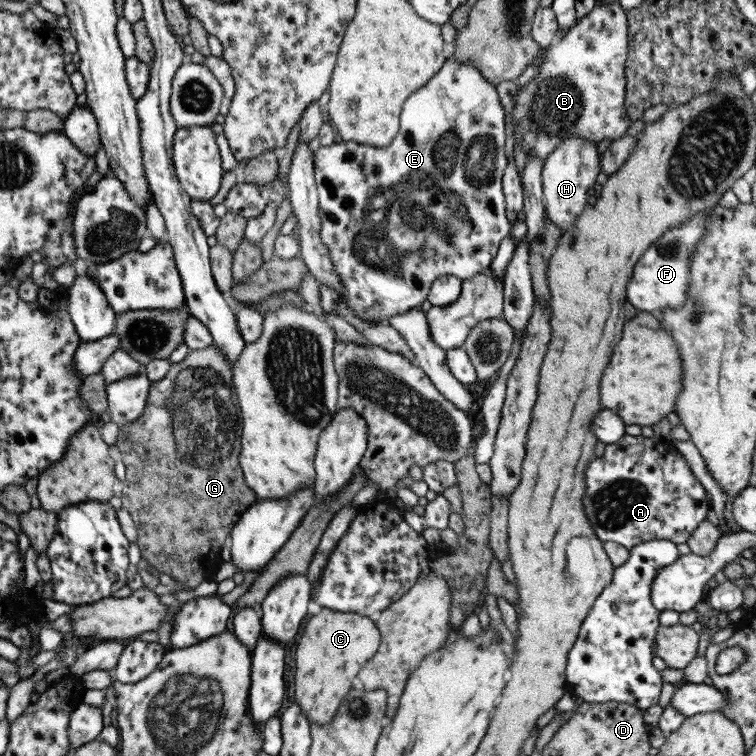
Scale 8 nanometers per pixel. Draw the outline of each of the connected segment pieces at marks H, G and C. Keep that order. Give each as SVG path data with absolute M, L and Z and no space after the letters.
M570 135L562 140L543 162L541 183L546 217L556 223L561 232L567 231L588 206L587 192L594 186L597 174L600 174L600 161L601 156L594 143L588 143L576 135Z
M216 344L205 349L188 351L184 360L179 363L172 363L170 370L163 379L151 381L151 387L147 398L147 407L144 412L132 424L122 427L119 430L115 445L119 448L123 457L122 464L127 467L127 479L123 481L122 502L123 508L131 514L137 531L137 545L141 552L141 558L148 560L160 574L169 574L183 588L196 588L196 570L200 568L207 578L211 578L215 569L221 564L221 548L226 545L226 538L232 533L232 529L242 514L258 502L254 492L248 488L242 470L240 469L239 454L241 451L241 410L237 393L234 392L232 366L226 360L224 354L216 348Z
M322 608L318 615L310 619L304 628L304 633L297 646L296 658L294 658L294 662L296 662L295 701L306 713L310 724L325 725L331 722L344 698L350 692L352 680L356 678L360 668L375 655L380 641L381 632L372 617L355 612L345 613Z

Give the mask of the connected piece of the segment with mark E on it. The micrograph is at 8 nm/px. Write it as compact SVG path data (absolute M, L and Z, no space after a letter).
M450 55L442 68L422 88L413 92L403 104L400 114L400 130L394 140L384 148L377 149L369 144L353 141L332 143L321 146L313 154L315 183L319 194L319 215L321 218L320 236L330 251L332 266L344 285L344 301L356 316L370 324L379 324L388 320L390 315L402 314L410 309L420 307L428 298L433 282L442 275L454 275L461 281L471 279L490 268L500 243L510 233L511 222L506 216L506 201L503 193L502 177L507 165L504 143L506 142L505 112L498 98L496 85L489 83L482 73L472 64L460 64Z

